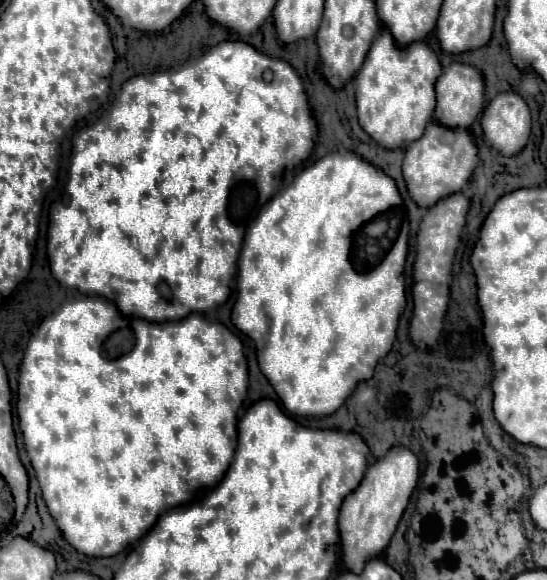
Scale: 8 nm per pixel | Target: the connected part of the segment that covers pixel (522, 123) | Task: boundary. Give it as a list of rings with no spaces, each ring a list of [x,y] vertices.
[[[517,92],[497,94],[481,116],[485,140],[505,156],[517,154],[531,134],[531,112]]]

